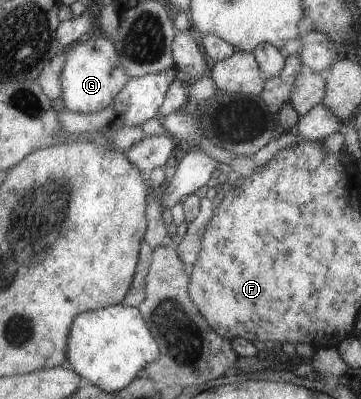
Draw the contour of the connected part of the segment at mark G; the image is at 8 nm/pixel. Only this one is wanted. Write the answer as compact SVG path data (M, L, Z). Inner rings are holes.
M97 32L78 41L70 49L61 78L63 83L62 100L66 110L78 113L94 113L103 110L112 103L114 96L129 81L113 43Z

